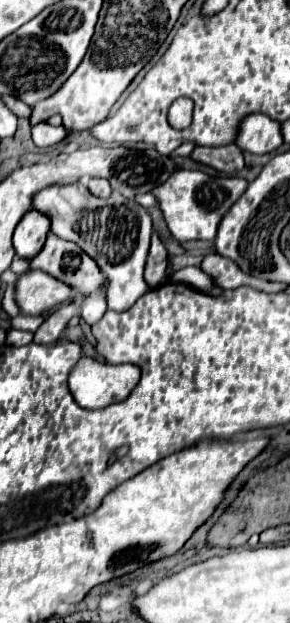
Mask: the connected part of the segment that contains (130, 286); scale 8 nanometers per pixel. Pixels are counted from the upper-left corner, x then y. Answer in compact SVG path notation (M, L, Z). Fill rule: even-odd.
M57 183L39 193L35 193L33 209L47 215L51 221L51 235L77 243L103 271L109 281L107 305L111 311L129 309L143 293L147 293L147 283L143 279L143 265L131 261L145 261L151 241L151 217L135 201L123 199L121 195L111 195L107 199L95 197L83 183Z

